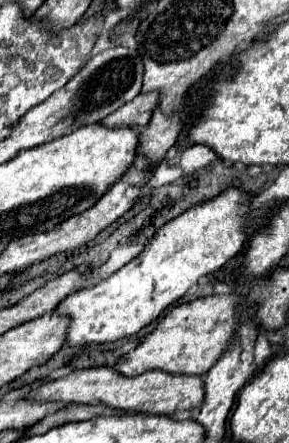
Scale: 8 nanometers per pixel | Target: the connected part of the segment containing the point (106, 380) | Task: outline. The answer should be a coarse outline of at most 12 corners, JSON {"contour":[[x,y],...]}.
{"contour":[[110,367],[32,385],[28,399],[172,415],[204,403],[200,375]]}

